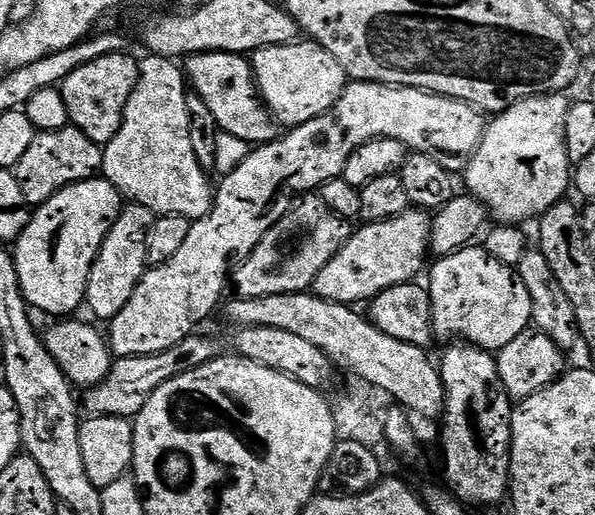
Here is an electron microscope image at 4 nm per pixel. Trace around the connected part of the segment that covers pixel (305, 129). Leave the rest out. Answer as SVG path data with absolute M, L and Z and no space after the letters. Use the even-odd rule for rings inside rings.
M347 81L340 100L327 114L287 129L274 141L261 143L257 148L251 149L254 151L219 186L217 183L214 205L202 218L191 221L188 237L177 250L176 256L172 256L172 260L168 260L163 266L147 269L136 292L132 292L132 300L124 304L116 317L109 319L108 341L111 351L118 358L159 354L195 333L201 327L198 325L217 308L218 301L219 306L223 301L222 289L225 286L227 289L232 267L253 252L268 228L275 226L297 199L317 191L328 180L342 177L344 164L348 164L348 156L352 156L352 152L356 152L360 144L368 144L374 138L400 140L407 151L427 154L444 169L462 172L482 143L482 133L487 125L483 111L455 98L445 98L443 94L430 94L427 90L411 86Z

